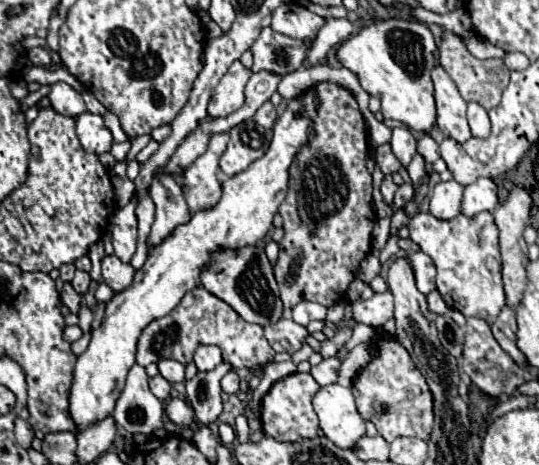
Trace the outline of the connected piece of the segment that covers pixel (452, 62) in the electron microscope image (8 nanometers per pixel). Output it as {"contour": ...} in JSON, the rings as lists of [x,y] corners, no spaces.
{"contour":[[[444,30],[444,34],[442,34],[440,46],[438,46],[438,62],[450,74],[450,78],[456,82],[460,96],[466,102],[478,102],[486,110],[492,110],[494,106],[498,106],[498,102],[502,98],[502,90],[510,82],[510,70],[506,68],[502,58],[490,58],[490,60],[474,58],[468,52],[462,36],[454,34],[450,30]]]}

